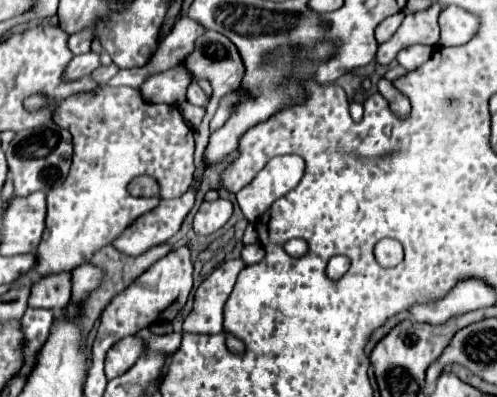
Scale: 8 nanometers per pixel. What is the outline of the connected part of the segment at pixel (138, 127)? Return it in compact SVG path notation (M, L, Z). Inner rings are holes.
M100 86L94 92L72 94L62 100L52 102L52 122L68 128L74 136L74 158L68 178L48 192L48 216L46 216L46 230L42 242L38 246L38 274L54 274L64 270L74 270L76 266L88 262L88 258L100 250L102 246L110 244L118 238L132 220L140 218L142 214L154 210L160 200L180 198L192 184L194 176L194 132L182 120L178 108L168 104L150 104L144 102L136 88L130 86ZM136 176L152 176L158 186L160 194L150 198L134 198L128 192L128 184Z

